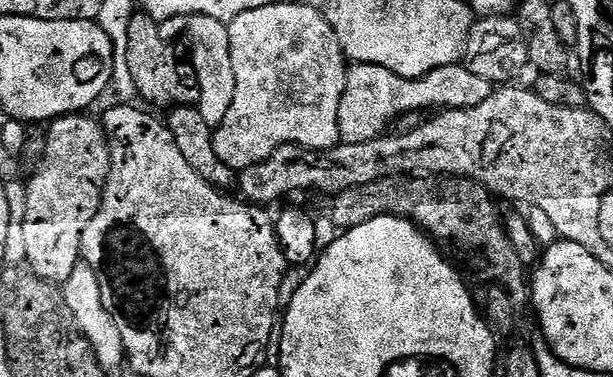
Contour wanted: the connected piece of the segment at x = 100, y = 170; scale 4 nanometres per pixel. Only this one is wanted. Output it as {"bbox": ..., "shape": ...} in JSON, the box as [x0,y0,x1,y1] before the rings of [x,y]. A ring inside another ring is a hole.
{"bbox":[25,115,109,285],"shape":[[[64,115],[48,124],[46,155],[27,179],[25,263],[30,271],[58,285],[63,285],[82,262],[83,233],[91,225],[91,217],[99,213],[109,176],[109,136],[89,115]]]}

